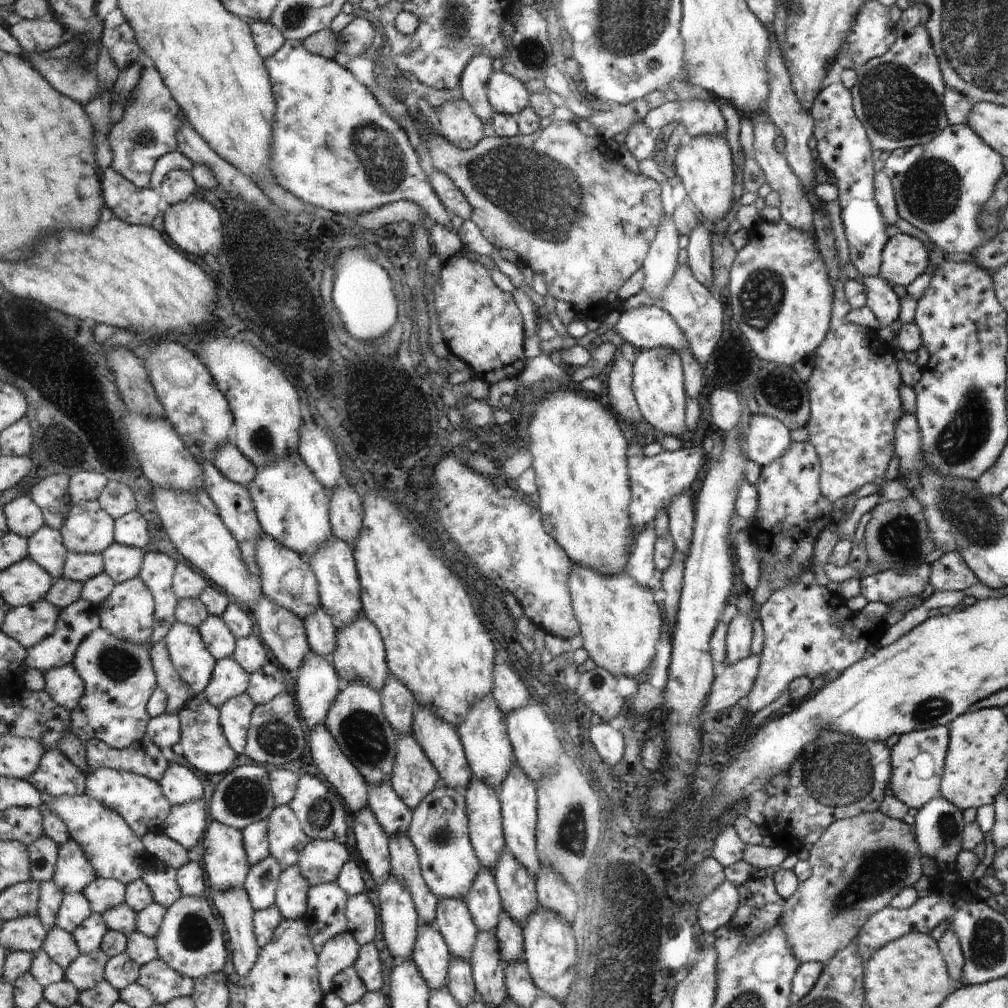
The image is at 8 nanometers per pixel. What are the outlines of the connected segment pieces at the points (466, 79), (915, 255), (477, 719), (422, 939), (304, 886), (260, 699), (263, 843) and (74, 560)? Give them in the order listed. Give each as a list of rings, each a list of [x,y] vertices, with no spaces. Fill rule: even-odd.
[[[482,54],[472,58],[463,72],[462,83],[458,87],[464,100],[467,100],[468,104],[475,109],[488,131],[490,131],[492,116],[495,112],[490,106],[488,92],[486,92],[486,88],[488,88],[486,84],[490,82],[493,73],[492,62],[493,60]]]
[[[895,230],[884,247],[880,277],[889,285],[898,284],[906,288],[931,266],[926,250],[918,238]]]
[[[490,694],[479,700],[472,707],[467,719],[456,727],[459,736],[463,739],[464,752],[467,752],[468,764],[471,764],[472,772],[475,772],[476,778],[483,780],[484,784],[495,788],[497,793],[514,768],[512,762],[514,762],[515,752],[512,752],[513,746],[510,746],[511,740],[508,740],[506,725],[504,713],[500,712],[499,705],[496,704],[494,696]]]
[[[420,923],[412,960],[427,981],[429,989],[440,990],[447,986],[452,956],[439,929]]]
[[[298,864],[285,868],[280,874],[275,894],[276,908],[286,920],[302,920],[307,914],[307,900],[310,894],[308,879],[300,872]]]
[[[268,660],[260,670],[256,670],[254,674],[250,674],[250,686],[247,688],[246,694],[252,697],[256,705],[266,704],[272,698],[278,696],[281,692],[286,692],[286,670],[279,666],[276,662]]]
[[[268,819],[252,823],[242,831],[244,850],[248,866],[256,866],[271,856],[270,834],[267,832]]]
[[[70,550],[63,577],[85,583],[103,572],[107,572],[107,562],[103,553],[79,553]]]

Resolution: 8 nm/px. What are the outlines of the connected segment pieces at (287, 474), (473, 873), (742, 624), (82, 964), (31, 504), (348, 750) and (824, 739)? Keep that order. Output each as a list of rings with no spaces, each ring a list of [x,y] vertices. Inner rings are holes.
[[[300,455],[280,458],[264,468],[257,468],[255,482],[247,487],[263,533],[280,541],[284,548],[292,549],[307,560],[331,539],[328,490]]]
[[[439,785],[413,812],[407,835],[412,836],[412,844],[416,844],[420,860],[424,860],[424,880],[432,884],[432,892],[439,900],[465,900],[482,865],[470,844],[464,793]]]
[[[740,610],[730,624],[727,625],[726,660],[724,660],[724,664],[736,664],[736,662],[740,662],[740,660],[750,656],[750,652],[752,652],[752,622],[754,622],[754,617],[756,617],[755,611],[744,614],[744,611]]]
[[[104,950],[82,953],[75,963],[67,970],[66,978],[76,984],[82,992],[96,988],[106,979],[105,972],[110,957]]]
[[[31,494],[14,499],[5,506],[5,511],[11,531],[29,539],[47,524],[43,508],[40,508]]]
[[[360,680],[342,683],[340,694],[328,714],[326,728],[339,741],[340,748],[354,762],[372,788],[389,784],[396,758],[396,736],[386,713],[383,711],[382,692],[360,684]]]
[[[824,730],[820,732],[819,739],[815,743],[808,744],[799,758],[791,764],[788,772],[776,776],[764,788],[766,800],[761,811],[764,816],[764,824],[769,834],[786,834],[786,838],[796,840],[800,848],[804,844],[818,842],[828,827],[837,820],[852,818],[862,815],[868,810],[878,810],[884,800],[884,790],[890,784],[892,768],[890,768],[890,750],[886,748],[885,742],[866,742],[858,740],[858,736],[852,736],[848,732],[836,732],[836,730]]]

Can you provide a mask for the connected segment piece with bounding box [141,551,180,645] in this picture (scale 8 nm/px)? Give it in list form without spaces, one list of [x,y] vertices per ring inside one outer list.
[[[147,551],[141,577],[152,589],[157,604],[153,645],[164,640],[177,623],[180,598],[175,591],[175,576],[178,567],[179,563],[168,554]]]

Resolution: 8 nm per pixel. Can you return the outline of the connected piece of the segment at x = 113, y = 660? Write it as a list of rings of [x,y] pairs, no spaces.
[[[100,627],[84,640],[75,665],[87,689],[80,706],[72,713],[72,722],[76,734],[85,743],[100,739],[112,748],[126,749],[148,736],[152,717],[149,703],[159,687],[148,644],[136,644],[136,641],[114,636],[107,628]]]

